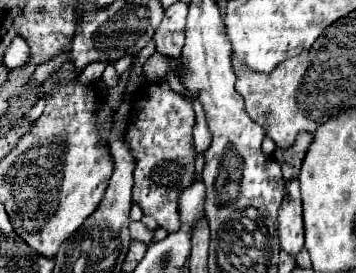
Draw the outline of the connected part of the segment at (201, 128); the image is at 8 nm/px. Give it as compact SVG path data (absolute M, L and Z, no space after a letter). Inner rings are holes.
M196 99L196 105L192 105L196 111L196 125L194 125L194 149L196 153L204 153L204 149L210 145L210 131L202 113L202 105Z

